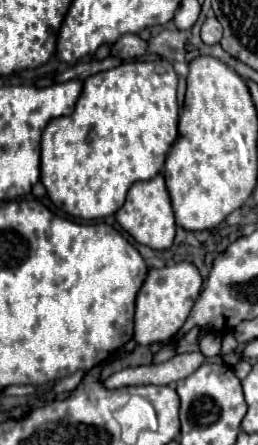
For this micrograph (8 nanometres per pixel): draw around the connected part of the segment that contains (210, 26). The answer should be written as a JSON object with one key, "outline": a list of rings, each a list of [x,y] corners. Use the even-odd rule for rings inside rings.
{"outline":[[[208,17],[200,29],[200,35],[206,45],[216,45],[222,39],[222,25],[216,21],[216,17]]]}

